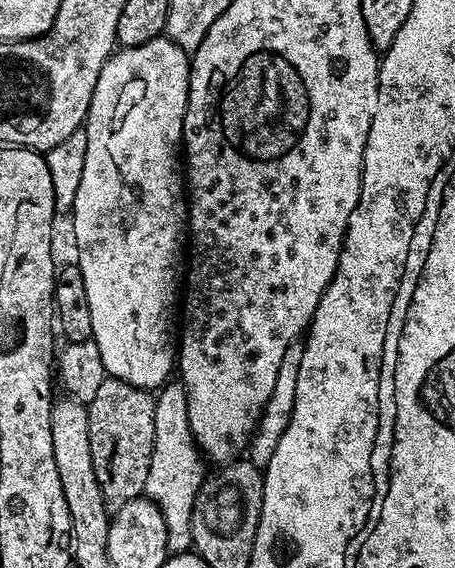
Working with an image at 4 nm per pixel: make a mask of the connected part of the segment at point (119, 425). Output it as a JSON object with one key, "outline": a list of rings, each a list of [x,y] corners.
{"outline":[[[105,378],[94,398],[87,401],[94,478],[98,478],[104,505],[110,510],[126,506],[126,502],[139,500],[145,495],[146,476],[155,450],[155,404],[156,396],[147,387],[130,386],[130,382],[111,378]]]}

